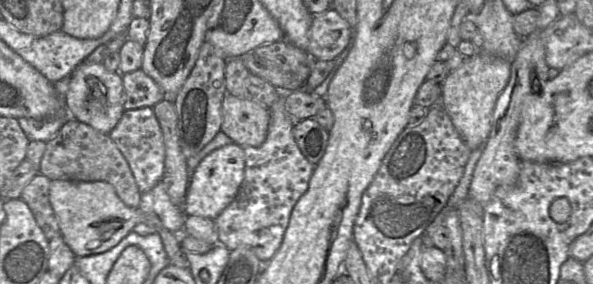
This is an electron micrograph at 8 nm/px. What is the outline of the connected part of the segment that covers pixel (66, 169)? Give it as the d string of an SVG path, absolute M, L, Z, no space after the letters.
M67 116L57 135L46 143L39 174L51 181L104 181L115 188L118 197L126 206L138 208L140 204L141 193L130 166L109 135L72 117Z

